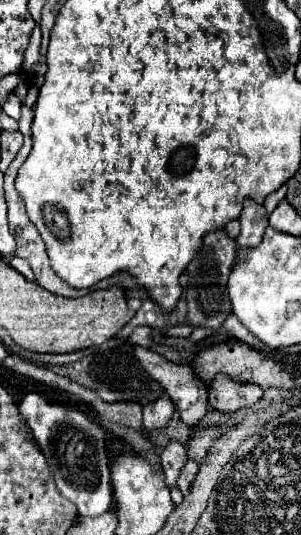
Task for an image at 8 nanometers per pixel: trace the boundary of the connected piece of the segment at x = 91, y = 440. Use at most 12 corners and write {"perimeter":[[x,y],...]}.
{"perimeter":[[36,393],[20,401],[58,491],[82,517],[114,497],[102,427]]}

